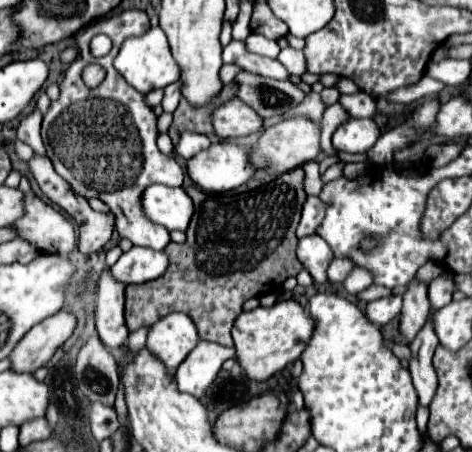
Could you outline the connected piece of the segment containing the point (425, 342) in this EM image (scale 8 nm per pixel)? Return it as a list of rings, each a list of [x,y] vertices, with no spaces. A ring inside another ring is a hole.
[[[428,321],[426,327],[422,327],[422,331],[416,335],[414,343],[410,343],[412,357],[408,359],[408,371],[412,375],[412,383],[418,393],[418,405],[422,407],[430,405],[430,401],[436,395],[436,387],[438,387],[436,371],[432,365],[436,347],[438,347],[438,339]]]

